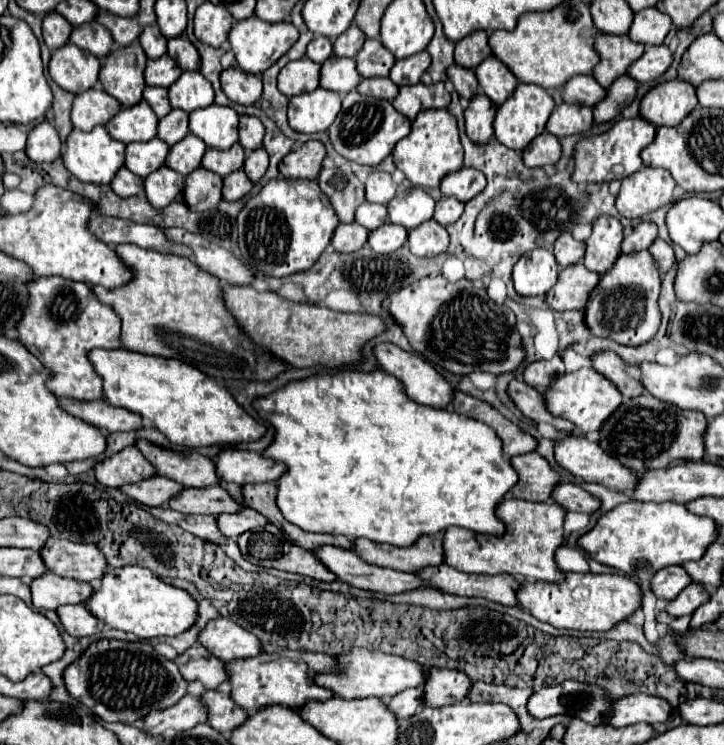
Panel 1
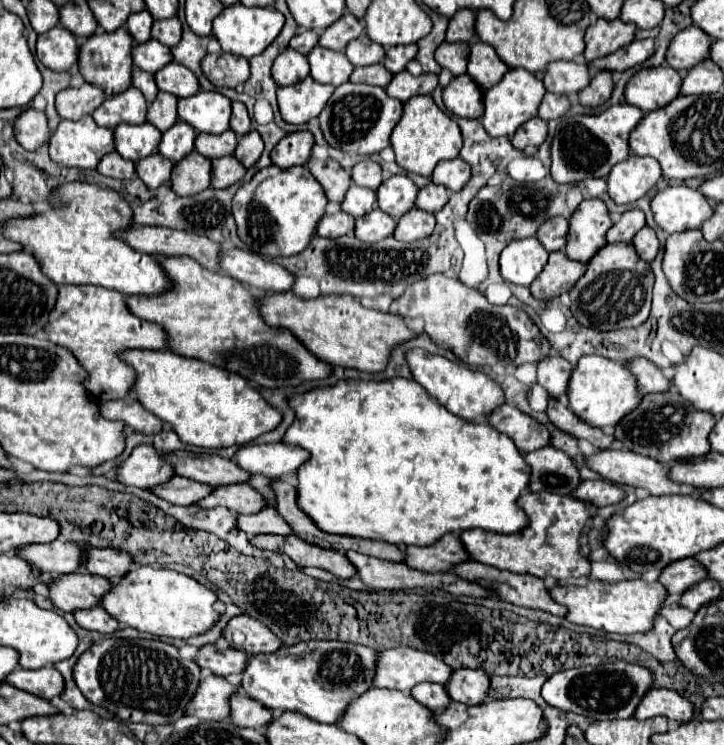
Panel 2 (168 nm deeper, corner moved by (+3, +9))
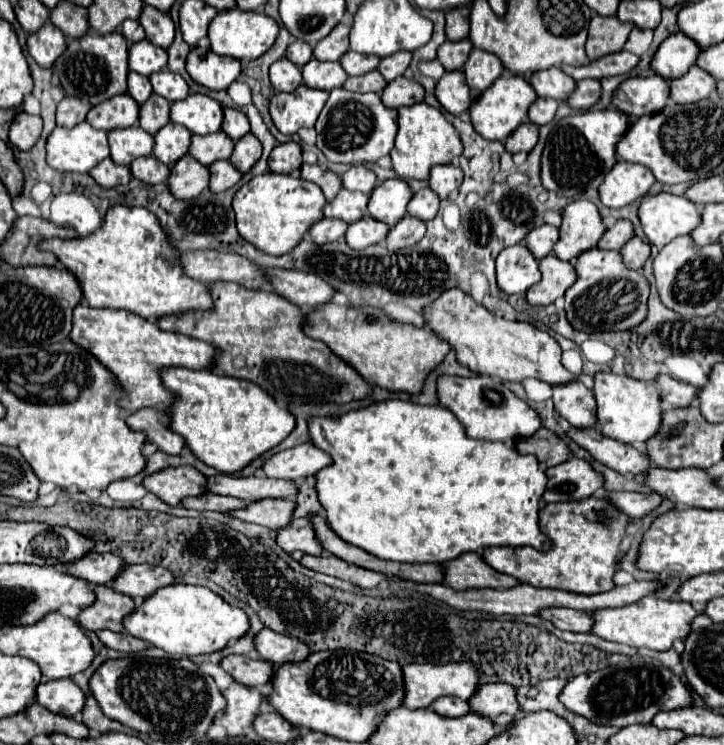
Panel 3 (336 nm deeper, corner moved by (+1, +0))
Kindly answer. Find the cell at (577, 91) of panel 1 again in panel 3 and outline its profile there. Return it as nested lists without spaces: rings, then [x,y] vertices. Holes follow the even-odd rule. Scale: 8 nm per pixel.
[[[546,68],[530,76],[530,86],[538,94],[538,98],[566,100],[574,92],[576,82],[570,76],[566,76],[560,68]]]

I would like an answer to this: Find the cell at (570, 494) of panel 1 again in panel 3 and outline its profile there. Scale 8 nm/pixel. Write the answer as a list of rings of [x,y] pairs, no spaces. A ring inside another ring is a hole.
[[[608,492],[606,496],[610,496],[610,502],[614,502],[614,506],[618,506],[630,518],[642,518],[662,504],[662,496],[654,492]]]

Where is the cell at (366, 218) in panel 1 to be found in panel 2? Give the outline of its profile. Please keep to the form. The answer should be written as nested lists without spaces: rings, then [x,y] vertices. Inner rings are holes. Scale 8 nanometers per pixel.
[[[352,185],[342,201],[342,211],[346,211],[352,217],[364,217],[364,213],[370,213],[376,207],[376,191],[364,189],[358,185]]]

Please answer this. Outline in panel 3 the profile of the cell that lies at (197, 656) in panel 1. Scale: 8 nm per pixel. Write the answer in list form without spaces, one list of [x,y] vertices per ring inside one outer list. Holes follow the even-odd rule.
[[[226,656],[220,664],[226,672],[234,676],[236,682],[246,684],[246,686],[262,686],[272,682],[274,676],[274,666],[272,662],[264,662],[258,658],[250,656]]]

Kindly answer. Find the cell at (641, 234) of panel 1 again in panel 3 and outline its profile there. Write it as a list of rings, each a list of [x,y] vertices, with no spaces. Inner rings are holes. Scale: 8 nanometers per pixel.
[[[618,220],[614,226],[610,226],[602,234],[602,240],[598,242],[598,248],[604,248],[604,250],[620,250],[632,236],[634,236],[632,224],[628,220]]]

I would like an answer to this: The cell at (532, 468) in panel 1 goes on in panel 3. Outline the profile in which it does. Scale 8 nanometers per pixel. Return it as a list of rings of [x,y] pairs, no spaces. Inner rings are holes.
[[[570,456],[560,466],[548,468],[548,488],[544,492],[546,502],[584,500],[598,492],[604,484],[604,476],[598,474],[590,462]]]

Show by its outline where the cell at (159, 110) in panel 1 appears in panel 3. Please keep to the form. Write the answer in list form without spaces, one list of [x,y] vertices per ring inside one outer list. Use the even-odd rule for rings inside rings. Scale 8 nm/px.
[[[130,72],[130,74],[128,74],[128,94],[130,94],[138,104],[146,102],[146,100],[150,98],[150,94],[152,94],[152,86],[150,86],[148,78],[142,76],[142,74],[138,74],[138,72]]]

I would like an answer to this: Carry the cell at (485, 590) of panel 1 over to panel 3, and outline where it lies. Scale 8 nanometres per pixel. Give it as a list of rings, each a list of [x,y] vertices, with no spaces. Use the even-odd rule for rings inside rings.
[[[546,608],[540,612],[540,618],[550,620],[556,628],[570,632],[590,632],[594,624],[594,618],[588,612],[570,608]]]

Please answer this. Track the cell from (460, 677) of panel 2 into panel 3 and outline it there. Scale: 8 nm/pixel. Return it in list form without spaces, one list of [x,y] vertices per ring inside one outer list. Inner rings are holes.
[[[482,684],[468,704],[474,712],[490,718],[498,728],[506,728],[522,712],[516,692],[516,686],[510,684]]]

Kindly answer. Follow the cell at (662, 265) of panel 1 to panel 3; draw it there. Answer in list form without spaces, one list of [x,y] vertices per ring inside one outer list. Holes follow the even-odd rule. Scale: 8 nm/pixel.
[[[630,238],[630,242],[626,242],[626,246],[622,246],[622,262],[630,268],[630,270],[640,270],[646,262],[646,258],[650,256],[650,246],[640,240],[640,238]]]

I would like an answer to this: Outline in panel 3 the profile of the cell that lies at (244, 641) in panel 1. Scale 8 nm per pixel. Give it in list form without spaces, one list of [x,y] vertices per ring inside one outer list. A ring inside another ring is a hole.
[[[264,628],[254,638],[254,644],[256,644],[256,650],[262,656],[262,660],[272,662],[274,666],[282,666],[288,662],[302,662],[310,654],[310,648],[302,640],[278,634],[270,628]]]

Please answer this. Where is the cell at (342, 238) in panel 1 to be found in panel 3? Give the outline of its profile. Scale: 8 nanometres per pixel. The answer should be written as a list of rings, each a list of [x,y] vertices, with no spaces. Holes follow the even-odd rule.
[[[320,218],[318,224],[310,226],[308,236],[310,240],[314,240],[316,244],[326,244],[326,242],[334,242],[338,238],[342,238],[346,234],[348,224],[336,218]]]

